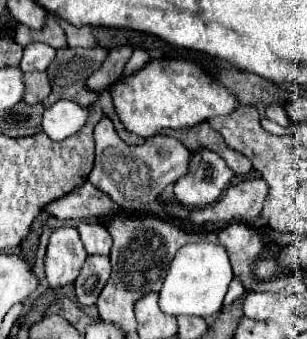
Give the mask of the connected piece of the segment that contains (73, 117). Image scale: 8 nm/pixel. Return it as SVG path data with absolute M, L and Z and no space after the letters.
M57 101L45 109L43 115L43 133L47 133L53 141L63 141L69 135L77 133L87 121L87 109L79 107L71 101Z

